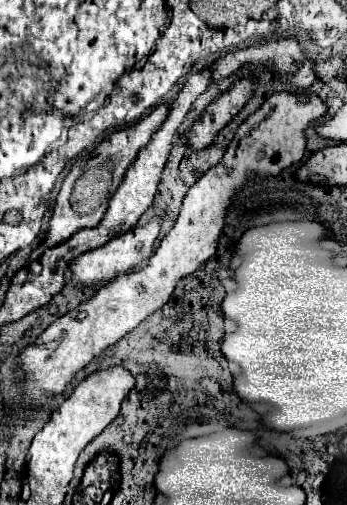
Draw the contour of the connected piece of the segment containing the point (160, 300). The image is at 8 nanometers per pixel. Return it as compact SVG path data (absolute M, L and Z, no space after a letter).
M281 91L271 95L253 115L249 115L239 125L229 149L225 151L225 157L221 159L221 165L209 169L209 173L201 175L199 181L189 189L173 229L161 239L161 245L149 263L141 271L119 275L117 281L101 287L91 299L79 303L77 309L51 323L33 345L27 345L19 353L17 365L25 373L23 381L19 383L23 395L21 403L31 409L45 407L47 399L51 395L61 395L85 365L99 357L107 347L115 345L145 317L161 309L169 301L177 281L191 275L215 255L217 239L223 231L223 219L231 197L239 187L245 185L247 175L279 175L289 165L301 161L307 143L305 129L311 121L317 121L325 113L327 107L319 95Z

